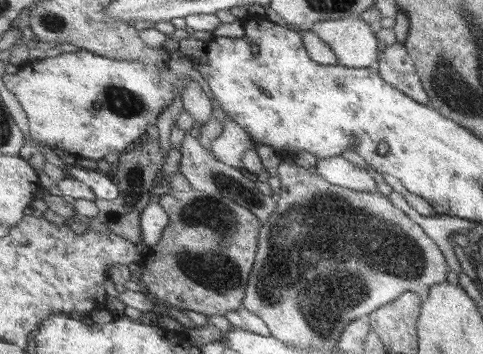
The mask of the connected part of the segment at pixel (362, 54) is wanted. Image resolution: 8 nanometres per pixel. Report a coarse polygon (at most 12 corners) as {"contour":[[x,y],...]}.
{"contour":[[358,16],[311,29],[334,49],[340,65],[373,68],[380,40]]}

